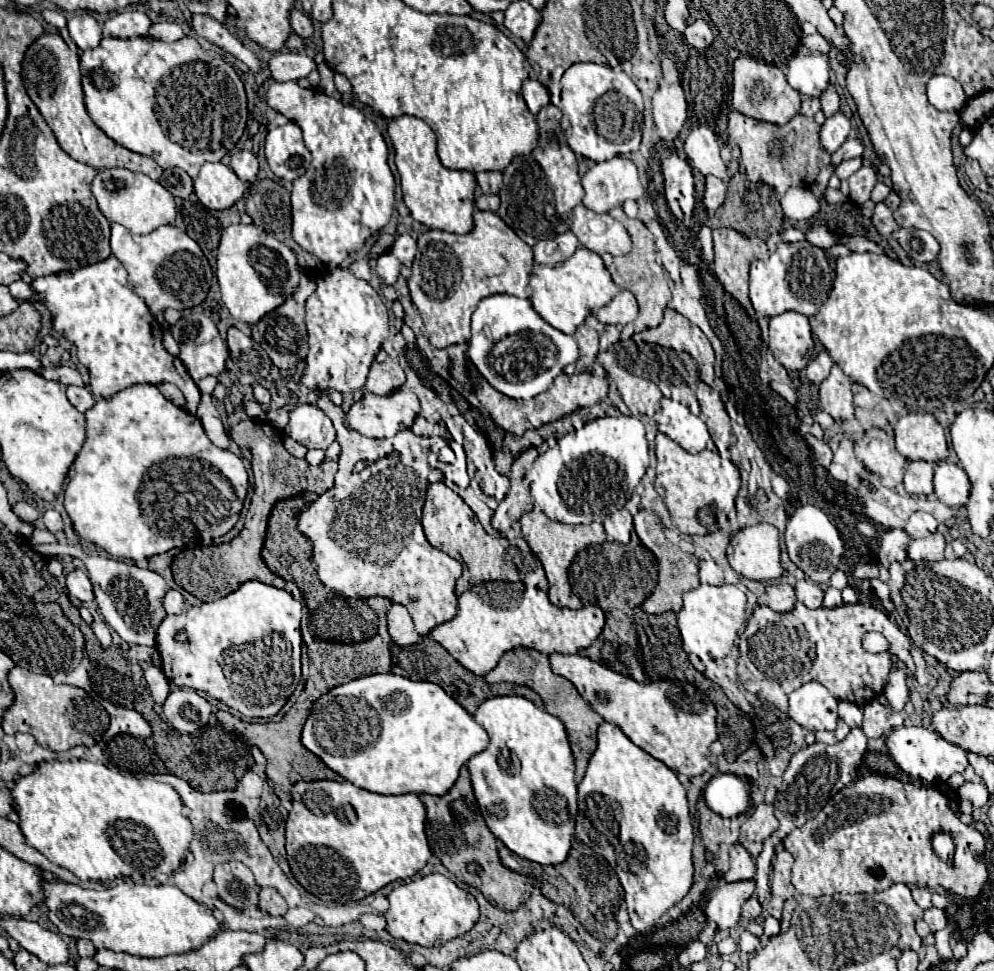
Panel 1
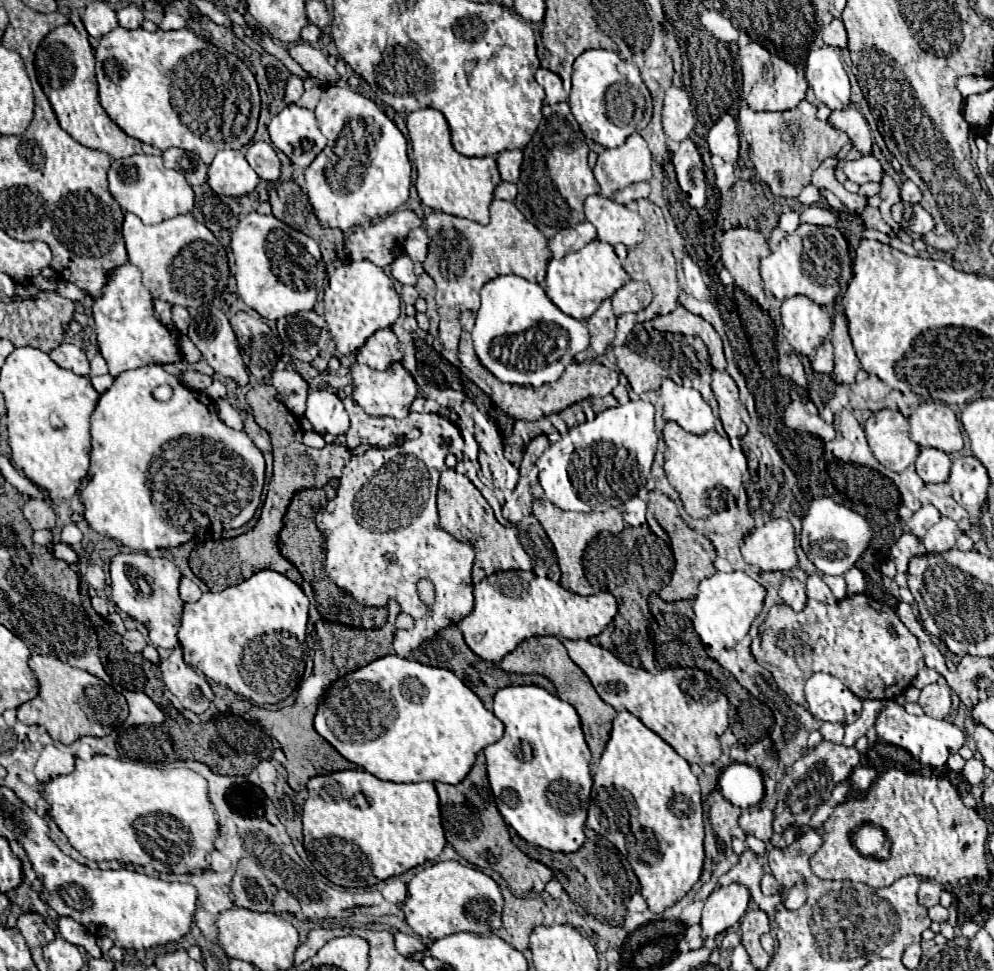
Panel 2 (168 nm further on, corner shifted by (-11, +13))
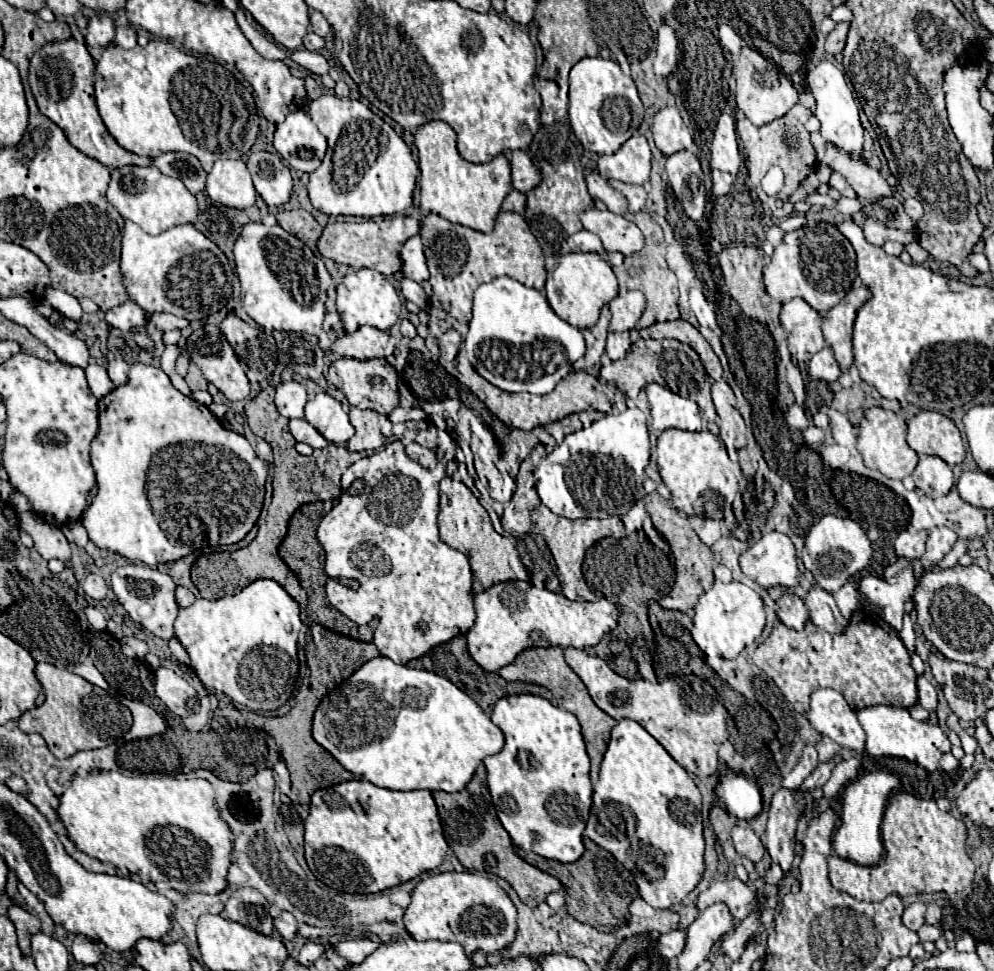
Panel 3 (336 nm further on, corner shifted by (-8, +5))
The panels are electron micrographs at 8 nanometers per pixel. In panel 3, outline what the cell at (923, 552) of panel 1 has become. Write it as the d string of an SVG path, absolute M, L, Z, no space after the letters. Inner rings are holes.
M933 528L929 532L929 538L927 538L927 552L925 552L925 560L929 564L939 564L953 548L957 540L957 534L951 530L951 528Z

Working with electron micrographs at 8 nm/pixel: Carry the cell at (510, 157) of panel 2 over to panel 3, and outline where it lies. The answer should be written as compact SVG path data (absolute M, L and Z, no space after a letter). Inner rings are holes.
M523 150L511 152L509 164L511 164L511 186L515 190L529 192L531 188L535 188L539 184L539 172Z

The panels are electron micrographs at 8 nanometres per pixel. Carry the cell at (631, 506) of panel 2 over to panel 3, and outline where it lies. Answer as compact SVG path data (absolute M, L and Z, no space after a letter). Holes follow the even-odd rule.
M638 500L634 506L621 518L626 531L630 536L637 531L643 530L644 526L653 526L642 500ZM637 528L637 530L635 530Z

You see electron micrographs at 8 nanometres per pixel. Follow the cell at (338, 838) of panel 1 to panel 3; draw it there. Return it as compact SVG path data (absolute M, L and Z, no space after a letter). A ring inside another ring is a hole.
M349 780L311 796L311 812L305 820L305 860L317 880L329 888L349 894L375 894L399 886L423 872L435 870L449 846L443 838L437 806L429 790L395 792L379 788L367 780Z

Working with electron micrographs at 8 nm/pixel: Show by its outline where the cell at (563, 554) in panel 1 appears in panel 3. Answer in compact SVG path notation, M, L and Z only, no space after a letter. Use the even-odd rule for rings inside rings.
M541 504L531 512L531 520L535 522L537 534L541 534L545 538L545 542L547 542L547 546L549 546L553 558L555 558L555 564L557 564L557 570L559 570L559 582L561 582L561 588L563 588L563 596L577 602L595 601L597 597L589 590L583 572L581 572L584 557L587 548L591 544L595 544L597 540L605 537L620 540L626 536L625 526L621 519L618 516L609 516L605 519L582 518L569 520L553 514L547 506Z

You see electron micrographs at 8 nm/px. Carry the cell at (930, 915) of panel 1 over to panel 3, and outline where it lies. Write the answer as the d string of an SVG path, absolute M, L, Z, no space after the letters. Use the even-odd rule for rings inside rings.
M923 924L923 926L917 930L917 934L919 934L921 942L925 942L925 940L935 942L935 940L941 936L941 930L939 930L939 926L935 926L935 924Z

